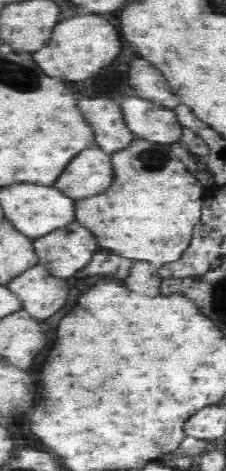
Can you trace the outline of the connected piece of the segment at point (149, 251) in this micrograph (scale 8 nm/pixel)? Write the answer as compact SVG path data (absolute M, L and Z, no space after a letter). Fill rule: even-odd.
M134 138L125 148L115 151L109 154L109 156L112 175L114 175L110 189L106 189L106 191L100 193L100 195L92 195L92 197L84 197L84 199L80 199L80 201L74 201L74 215L76 215L76 219L78 219L88 231L92 231L92 235L96 237L96 243L98 243L100 247L110 249L114 255L122 255L122 257L128 257L128 259L144 259L144 261L150 261L156 268L166 262L176 261L180 255L184 253L184 249L186 249L192 237L194 225L198 223L201 216L201 199L205 193L204 188L201 187L201 183L194 177L194 174L188 172L186 165L184 165L181 160L178 160L178 157L170 150L169 144Z

